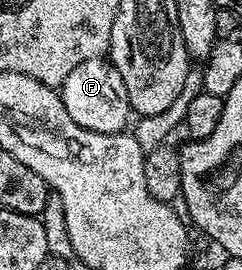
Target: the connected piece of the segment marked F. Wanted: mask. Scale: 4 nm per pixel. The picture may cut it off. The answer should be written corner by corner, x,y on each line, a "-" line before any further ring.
88,59
80,63
60,85
59,95
71,120
83,129
93,133
107,133
110,130
124,131
128,127
131,109
127,90
119,70
108,59

